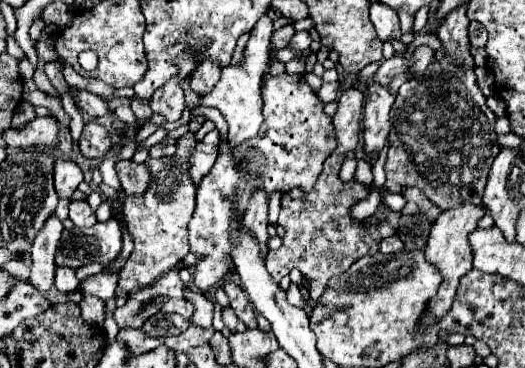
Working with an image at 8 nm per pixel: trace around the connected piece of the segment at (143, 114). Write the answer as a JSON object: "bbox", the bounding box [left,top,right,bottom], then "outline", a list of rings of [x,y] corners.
{"bbox":[131,100,153,121],"outline":[[[136,100],[131,108],[139,121],[147,121],[153,112],[149,104],[142,100]]]}

